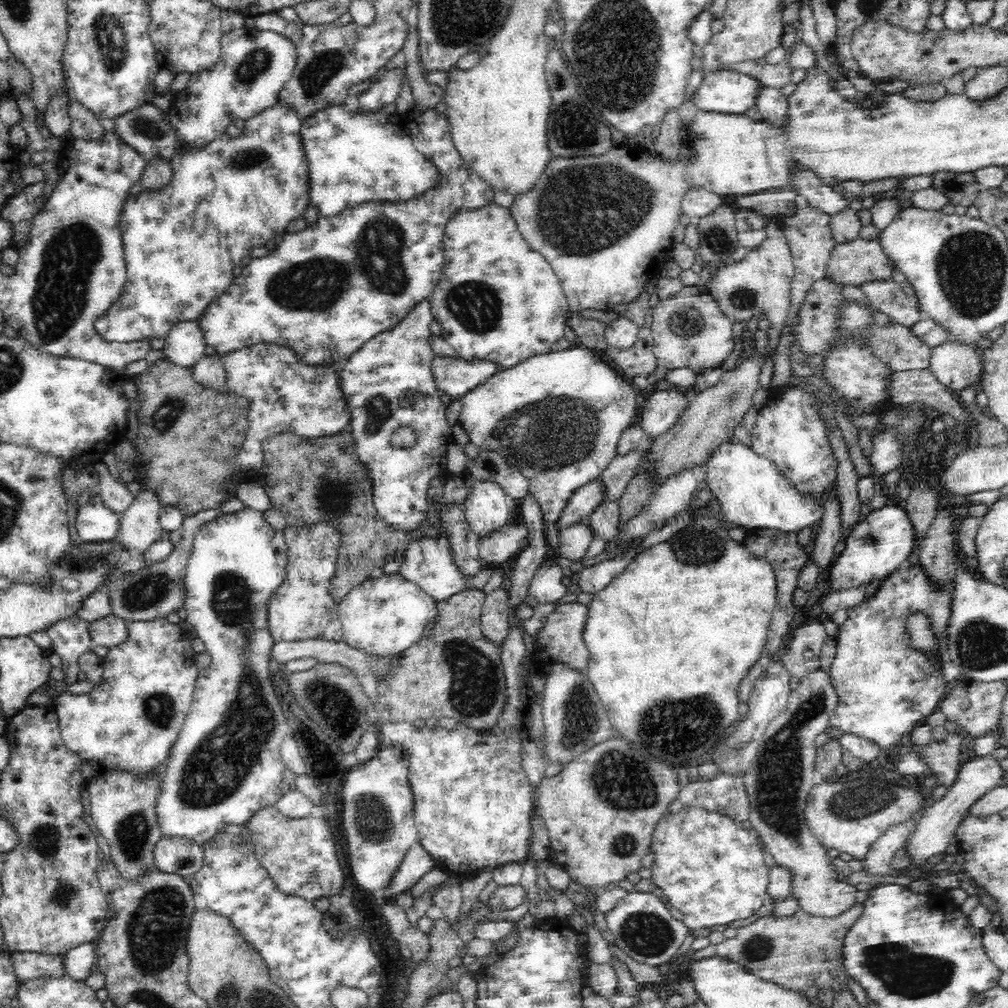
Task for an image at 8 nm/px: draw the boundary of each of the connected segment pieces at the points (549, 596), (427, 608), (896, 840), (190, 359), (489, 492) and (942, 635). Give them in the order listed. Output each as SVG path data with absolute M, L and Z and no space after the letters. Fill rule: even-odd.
M555 559L544 561L532 577L529 595L540 605L560 600L568 591L562 583L564 569Z
M399 572L360 582L337 603L344 630L342 641L373 657L398 656L416 644L427 626L435 622L437 603L418 584L406 580Z
M905 823L892 824L882 836L872 843L870 850L862 860L862 868L868 874L876 876L896 875L891 869L890 861L899 848L905 846L912 830Z
M199 321L176 323L161 349L164 357L181 367L191 368L205 355L207 344Z
M478 480L463 502L467 526L478 538L488 536L488 532L500 530L510 522L509 500L509 496L495 482Z
M910 563L905 567L901 567L900 570L894 570L892 574L888 574L884 578L884 586L879 588L872 598L868 600L862 600L857 603L856 606L850 606L848 610L848 619L844 624L839 625L839 634L837 635L837 652L836 658L830 668L829 673L832 678L832 684L836 686L836 695L840 699L839 705L834 709L829 720L829 726L832 728L838 728L841 732L846 734L855 734L860 736L860 738L865 738L866 740L871 740L874 744L877 744L881 750L888 751L892 744L896 744L904 738L906 732L912 732L916 726L923 724L927 716L930 716L933 712L938 710L939 702L942 701L948 694L951 684L944 681L943 663L947 661L944 656L946 649L946 640L948 638L948 622L952 618L951 612L951 594L954 590L954 582L946 582L945 586L939 586L936 582L931 582L931 578L927 577L927 571L923 569L923 566L919 563ZM912 614L924 614L926 618L929 618L930 626L933 626L934 637L938 641L937 652L930 652L928 655L924 655L924 652L920 652L911 647L911 636L908 635L907 620L912 616Z

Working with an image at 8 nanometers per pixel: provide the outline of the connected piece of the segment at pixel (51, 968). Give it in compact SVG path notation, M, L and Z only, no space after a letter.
M14 952L10 953L10 959L12 959L13 972L16 973L19 985L40 978L67 976L67 971L63 969L62 954Z

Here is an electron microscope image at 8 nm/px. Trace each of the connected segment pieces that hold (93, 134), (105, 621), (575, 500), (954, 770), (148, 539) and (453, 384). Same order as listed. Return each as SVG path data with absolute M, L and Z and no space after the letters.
M71 96L70 106L68 107L68 114L71 120L71 134L74 138L84 140L97 140L102 142L104 134L106 134L104 127L100 124L100 120L96 115L76 101L76 97Z
M114 614L94 620L89 624L89 630L93 646L110 649L128 640L128 621Z
M599 478L592 480L575 490L575 493L567 500L563 513L559 518L559 530L581 522L586 516L591 515L594 509L602 504L603 486Z
M958 726L959 734L949 734L944 741L932 741L924 746L912 745L911 752L918 753L918 757L928 765L928 770L938 778L939 783L948 788L957 777L960 770L960 744L964 730Z
M141 486L132 504L120 516L120 526L115 536L120 546L126 546L131 556L140 556L163 531L160 524L159 498L149 488Z
M434 355L431 373L436 386L452 398L462 398L499 370L499 362L486 358L438 357Z

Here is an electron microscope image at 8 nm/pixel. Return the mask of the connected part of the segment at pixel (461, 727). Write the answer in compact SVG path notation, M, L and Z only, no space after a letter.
M386 722L383 723L380 729L380 740L390 743L395 743L400 746L402 750L408 752L410 756L410 764L408 768L408 782L414 795L414 818L417 828L417 841L424 847L426 852L433 856L437 864L437 868L444 870L447 874L456 873L460 875L462 879L469 879L475 877L476 873L482 869L500 868L501 866L512 863L524 863L527 860L527 854L529 851L528 839L532 834L530 830L530 811L532 810L532 789L526 777L526 773L521 766L521 751L520 746L520 727L516 726L514 730L506 731L499 730L499 727L494 727L490 730L474 730L470 726L466 726L464 723L459 723L458 726L446 728L433 724L428 726L427 724L422 727L416 727L412 722Z

